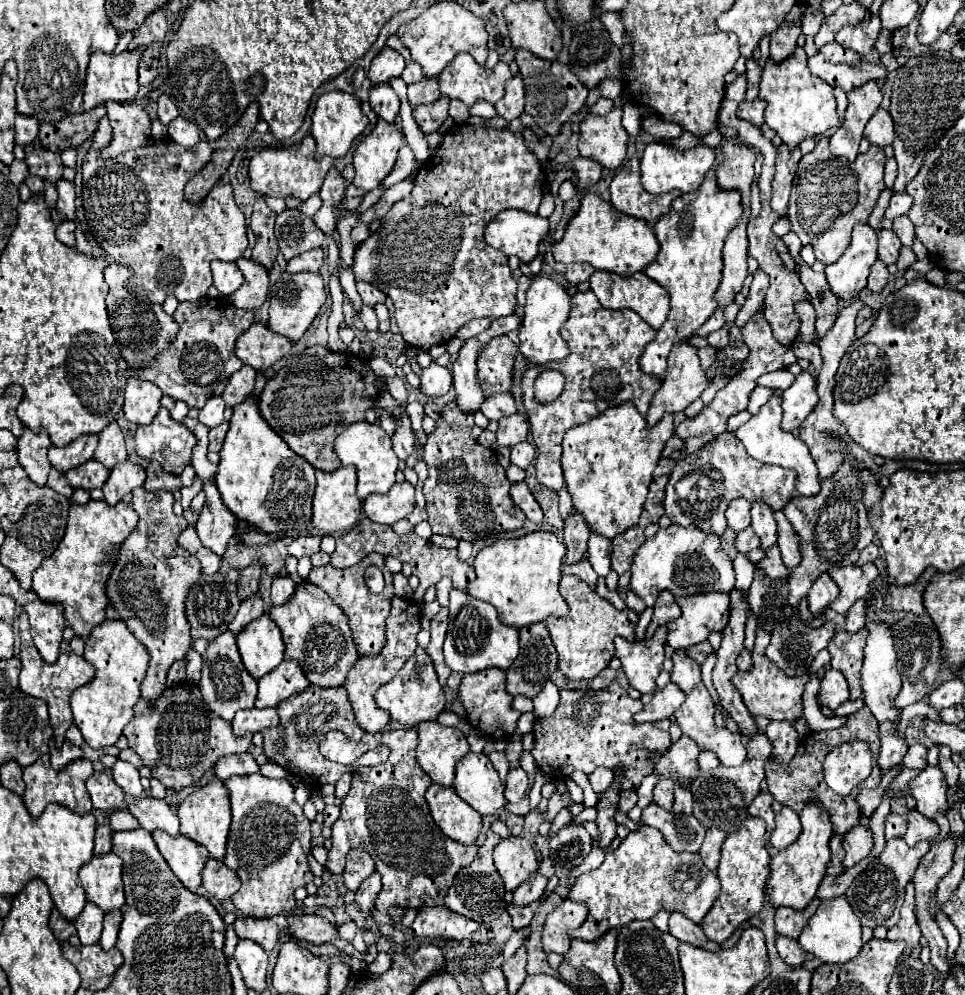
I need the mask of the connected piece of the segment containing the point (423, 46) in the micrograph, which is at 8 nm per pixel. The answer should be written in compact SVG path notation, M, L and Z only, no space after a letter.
M440 1L430 5L420 17L412 19L406 25L400 25L398 29L400 41L410 49L412 61L420 63L426 77L438 77L444 67L456 57L456 53L470 53L478 65L486 63L488 57L488 33L484 29L484 21L458 5L456 1Z

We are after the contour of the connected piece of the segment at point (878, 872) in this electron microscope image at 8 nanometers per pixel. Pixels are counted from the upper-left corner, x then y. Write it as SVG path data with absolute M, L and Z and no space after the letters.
M892 839L886 843L884 851L880 857L876 857L846 889L846 899L852 905L854 913L858 915L860 923L876 929L876 927L886 927L890 929L900 921L900 907L904 903L904 887L906 883L912 881L912 873L916 871L916 865L920 863L920 857L928 853L930 845L926 841L918 843L916 847L908 847L904 839Z

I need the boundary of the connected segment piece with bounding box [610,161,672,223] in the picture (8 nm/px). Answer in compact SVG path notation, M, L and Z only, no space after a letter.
M630 161L616 171L612 185L610 185L610 193L612 193L610 203L618 211L636 219L644 219L646 223L658 221L664 215L664 211L670 209L670 203L672 203L672 195L664 195L660 205L650 205L654 195L644 191L644 187L640 185L638 165L636 163L632 165Z

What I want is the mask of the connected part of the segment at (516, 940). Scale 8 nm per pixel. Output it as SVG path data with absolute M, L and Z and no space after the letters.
M524 927L522 931L514 931L512 937L510 937L510 941L508 941L506 947L504 947L504 959L510 959L512 953L524 943L524 939L526 939L528 935L530 935L530 927Z

